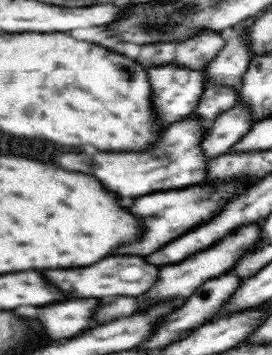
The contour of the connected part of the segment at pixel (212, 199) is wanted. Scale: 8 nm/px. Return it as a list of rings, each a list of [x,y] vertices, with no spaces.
[[[196,184],[194,188],[186,188],[186,190],[166,190],[166,192],[154,192],[136,198],[128,210],[142,222],[144,232],[136,242],[122,244],[112,254],[136,254],[136,256],[152,254],[160,250],[164,244],[192,230],[194,224],[201,225],[211,219],[226,202],[235,199],[242,192],[242,190],[234,190],[234,186],[226,186],[226,190],[198,190],[198,188],[200,186]]]

